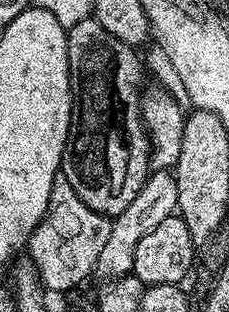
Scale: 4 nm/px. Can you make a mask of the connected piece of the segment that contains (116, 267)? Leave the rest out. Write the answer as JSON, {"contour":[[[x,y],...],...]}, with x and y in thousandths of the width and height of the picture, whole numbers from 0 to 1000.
{"contour":[[[668,548],[629,583],[611,622],[594,622],[594,635],[576,635],[576,651],[524,689],[493,696],[480,760],[472,776],[454,776],[454,801],[437,801],[424,881],[463,885],[459,891],[572,881],[594,840],[594,785],[607,782],[611,763],[629,763],[655,740],[681,737],[681,724],[699,724],[699,712],[716,712],[716,699],[764,689],[773,673],[777,625],[755,548]]]}

